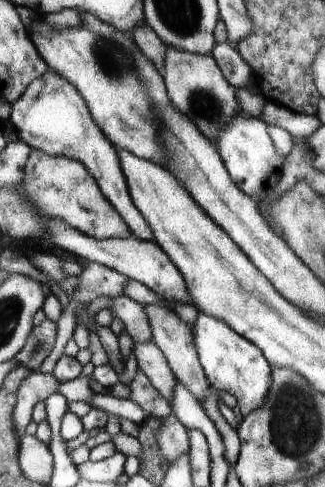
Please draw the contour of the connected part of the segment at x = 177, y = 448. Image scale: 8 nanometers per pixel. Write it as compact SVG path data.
M174 414L159 420L159 423L162 425L156 443L163 458L171 464L175 458L189 450L188 429Z

